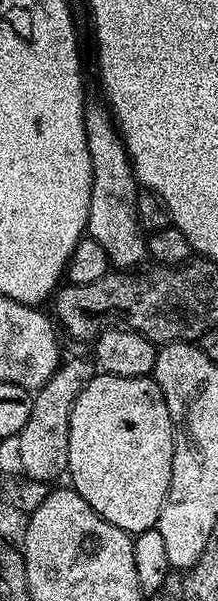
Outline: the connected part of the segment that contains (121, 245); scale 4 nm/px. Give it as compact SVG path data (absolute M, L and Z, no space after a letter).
M106 107L86 109L85 134L91 155L91 193L86 235L99 243L108 261L116 269L138 269L142 265L139 263L148 259L147 241L137 214L141 185L135 178L135 171L131 169L131 159L123 138Z

